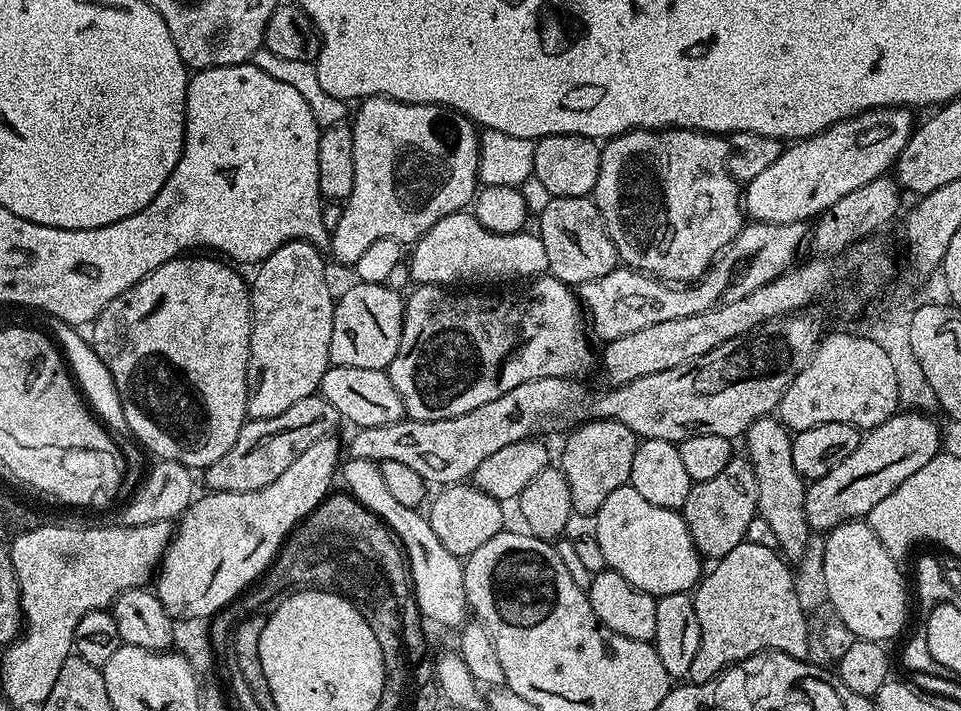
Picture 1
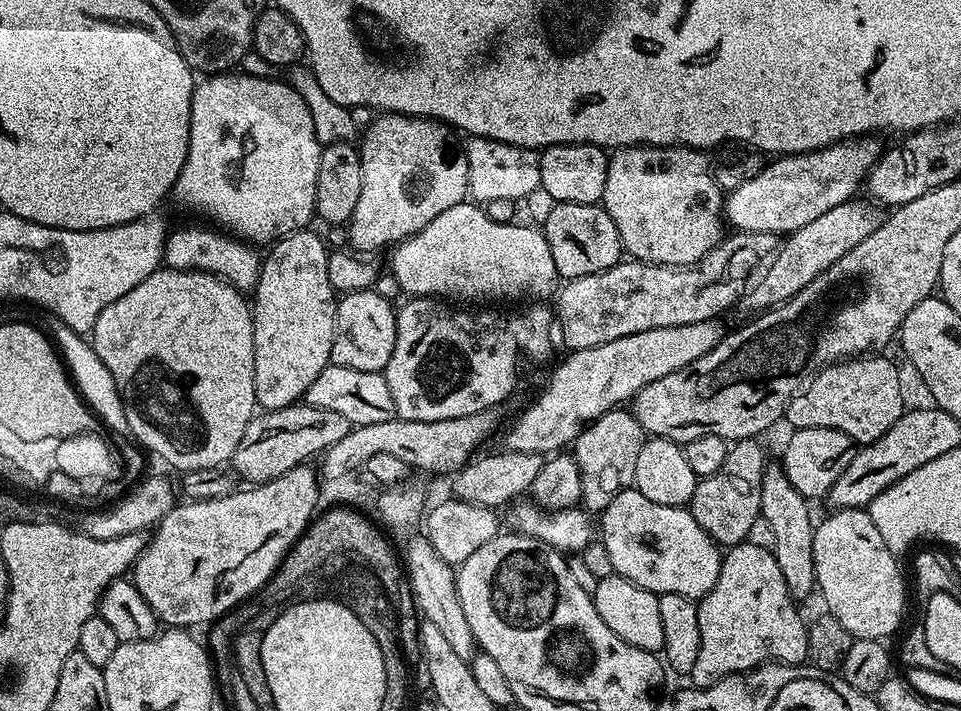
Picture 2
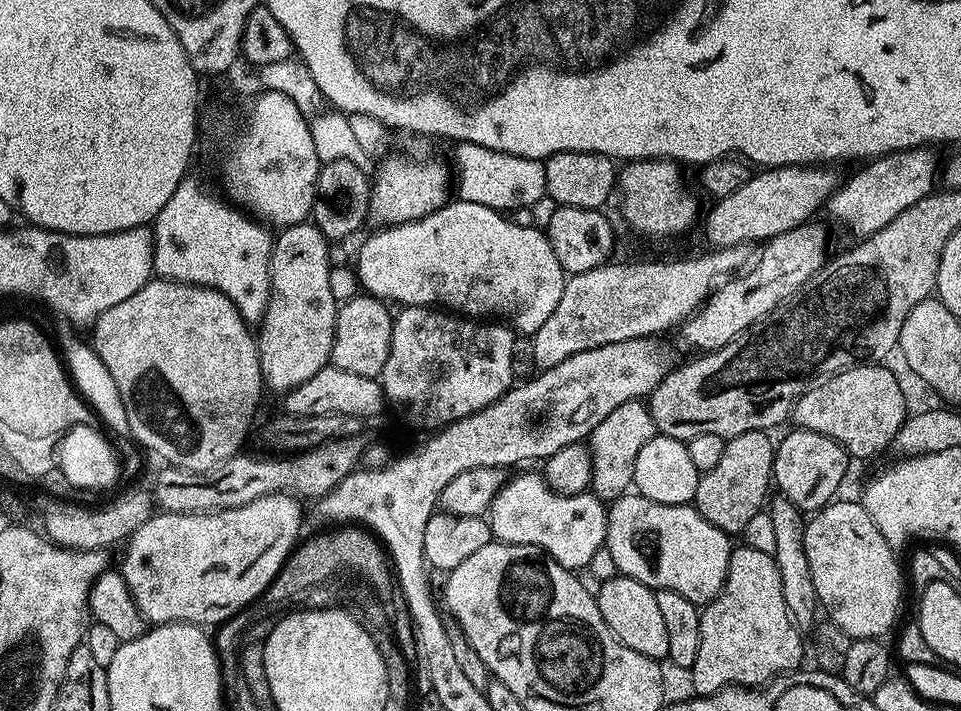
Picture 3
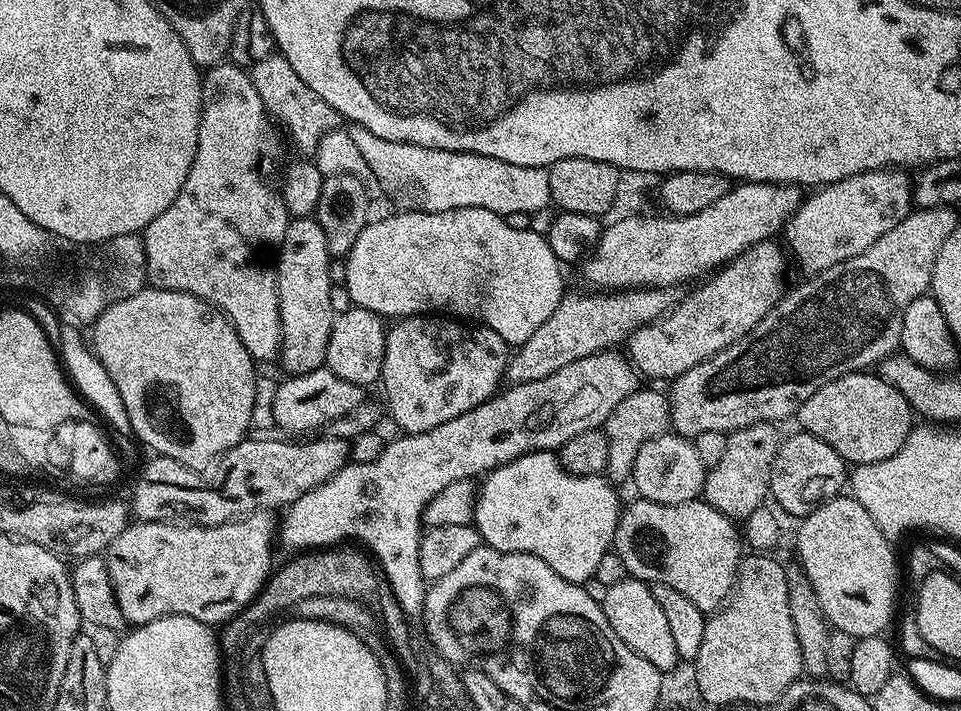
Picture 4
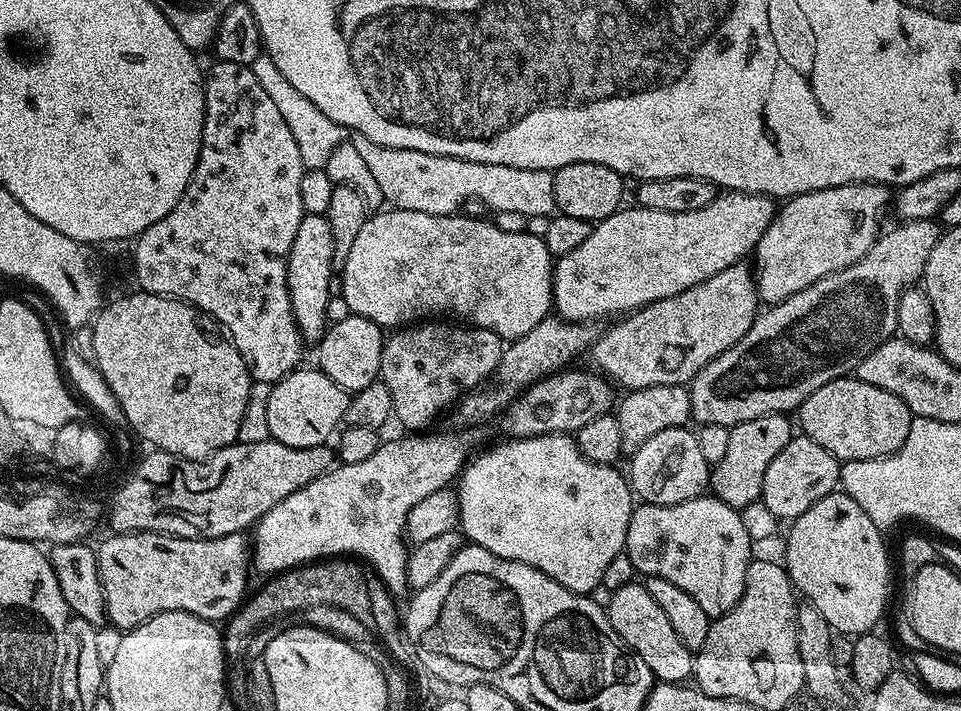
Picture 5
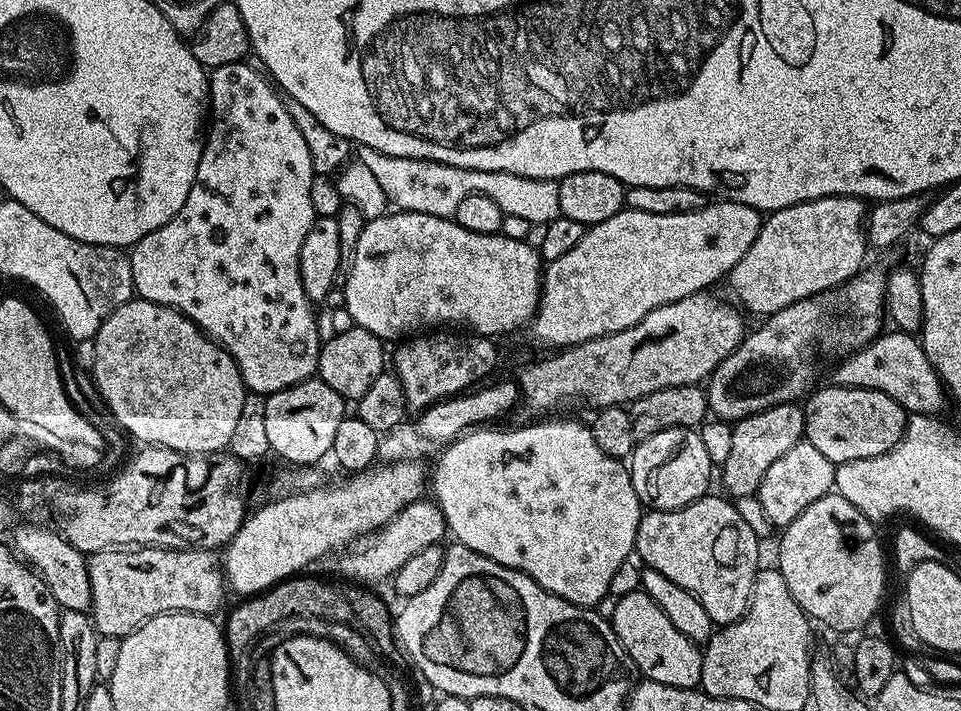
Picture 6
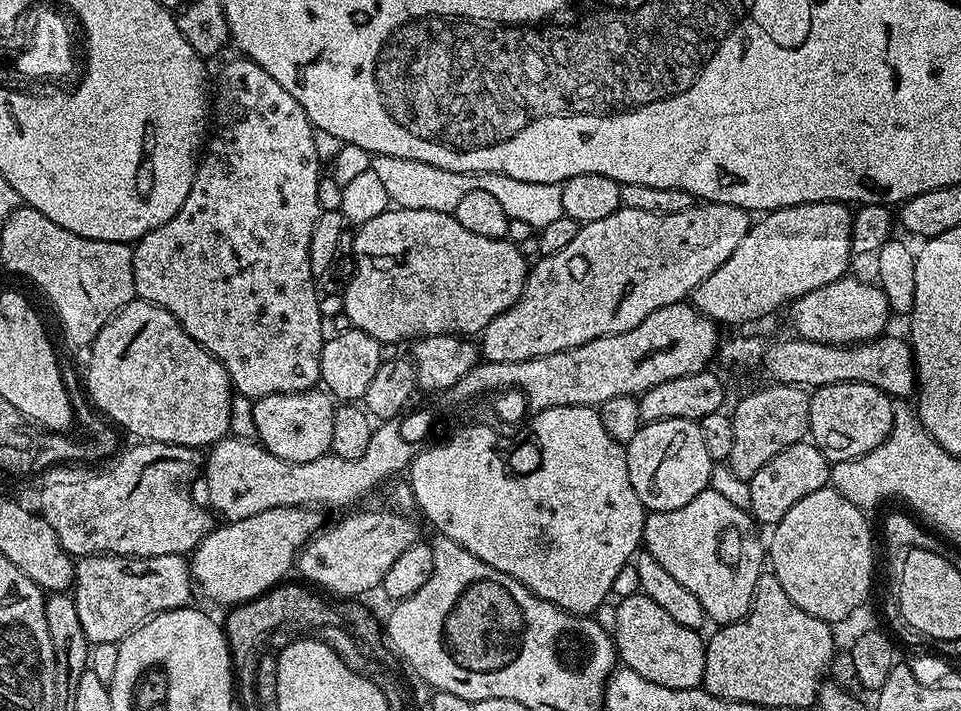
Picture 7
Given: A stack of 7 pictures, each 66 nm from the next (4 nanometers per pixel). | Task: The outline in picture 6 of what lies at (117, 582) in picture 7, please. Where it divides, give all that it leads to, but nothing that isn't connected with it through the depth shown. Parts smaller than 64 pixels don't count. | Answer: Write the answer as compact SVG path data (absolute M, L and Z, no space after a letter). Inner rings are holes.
M152 545L104 548L88 556L92 624L100 636L129 636L152 616L163 612L199 612L216 614L226 593L221 561L215 551L207 548L158 548Z

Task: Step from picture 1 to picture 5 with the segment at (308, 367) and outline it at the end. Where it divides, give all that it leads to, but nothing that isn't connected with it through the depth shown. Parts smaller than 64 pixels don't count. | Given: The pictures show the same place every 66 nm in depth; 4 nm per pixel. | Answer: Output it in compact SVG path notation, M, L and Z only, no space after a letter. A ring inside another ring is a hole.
M309 212L298 222L298 234L294 234L294 246L290 246L288 262L288 289L292 313L300 335L305 341L318 342L324 336L324 330L329 325L327 318L327 302L332 270L332 251L334 238L330 235L330 222L327 215L319 216Z

